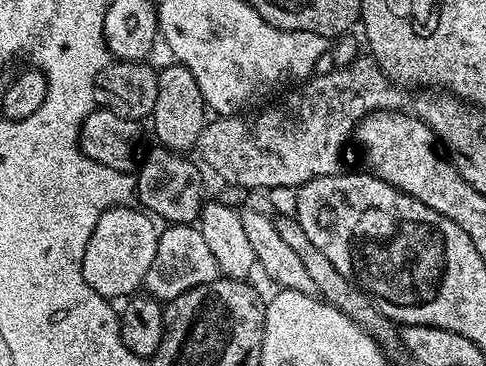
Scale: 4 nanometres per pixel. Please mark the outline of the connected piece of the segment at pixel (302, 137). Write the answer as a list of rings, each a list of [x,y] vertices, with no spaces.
[[[369,54],[356,57],[343,68],[321,72],[311,75],[301,85],[299,96],[292,97],[282,109],[270,108],[260,113],[254,124],[238,116],[211,119],[196,145],[196,152],[202,155],[201,163],[224,183],[238,188],[297,190],[318,176],[338,175],[343,167],[342,151],[349,140],[351,143],[363,118],[373,112],[407,107],[402,93],[405,91],[386,77]]]

